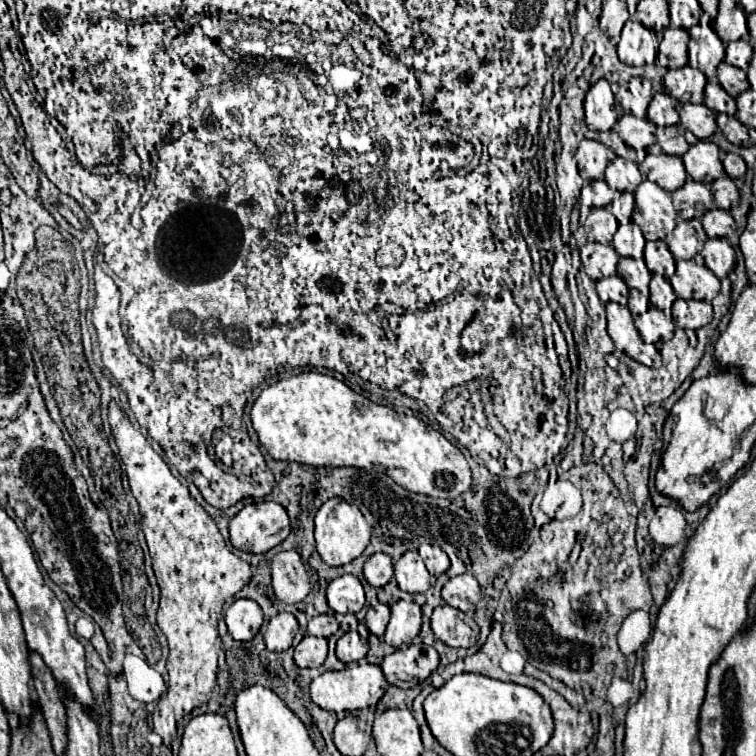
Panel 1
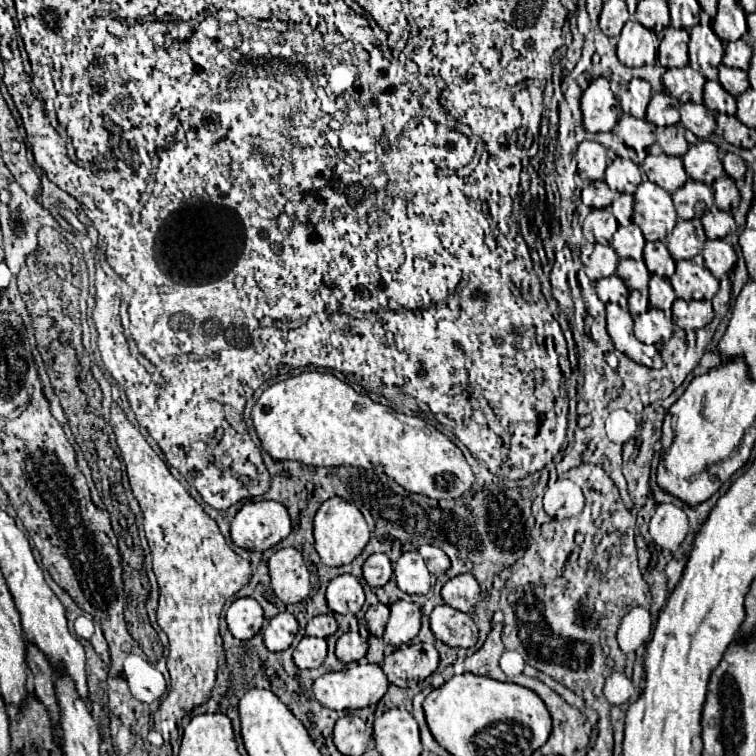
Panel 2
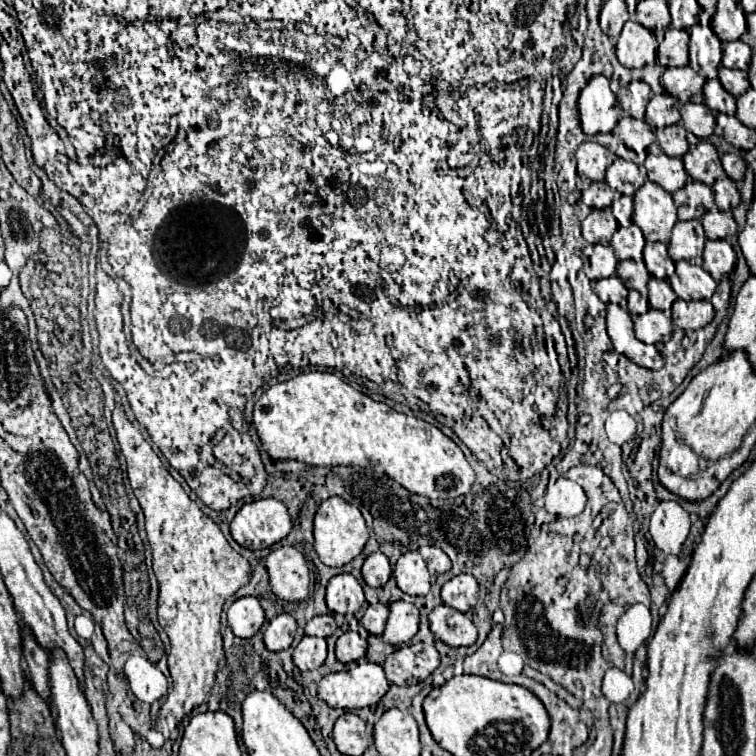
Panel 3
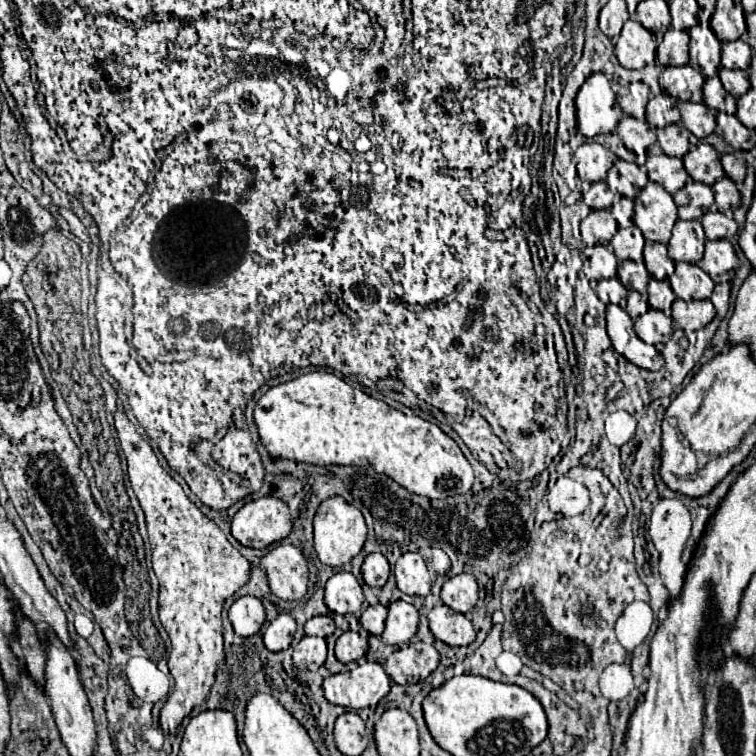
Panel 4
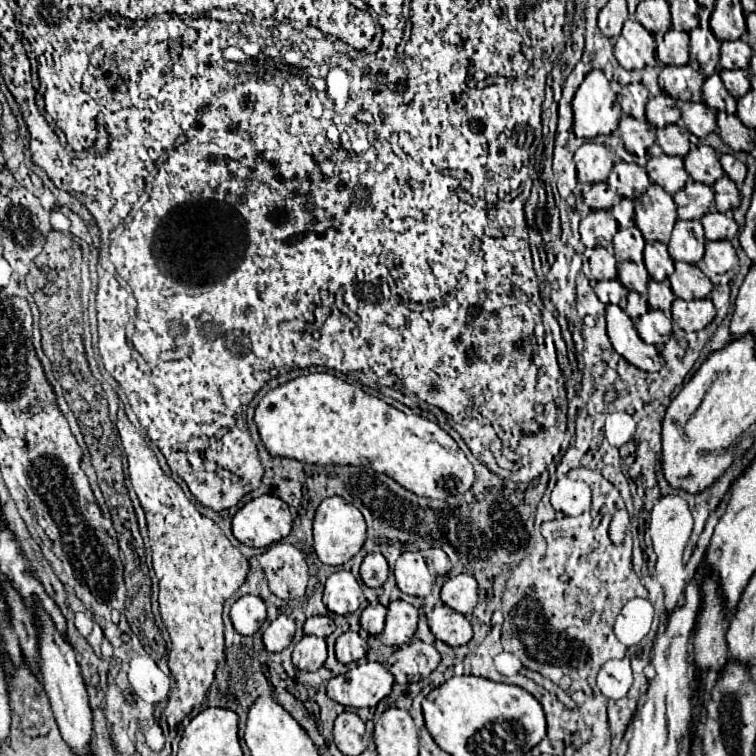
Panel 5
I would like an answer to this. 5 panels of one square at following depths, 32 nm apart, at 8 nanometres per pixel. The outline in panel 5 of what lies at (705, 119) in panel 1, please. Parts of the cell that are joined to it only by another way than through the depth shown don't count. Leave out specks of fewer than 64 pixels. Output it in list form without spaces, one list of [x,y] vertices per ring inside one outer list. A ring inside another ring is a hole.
[[[680,102],[680,112],[686,128],[698,136],[704,138],[716,128],[716,112],[708,108],[704,102]]]

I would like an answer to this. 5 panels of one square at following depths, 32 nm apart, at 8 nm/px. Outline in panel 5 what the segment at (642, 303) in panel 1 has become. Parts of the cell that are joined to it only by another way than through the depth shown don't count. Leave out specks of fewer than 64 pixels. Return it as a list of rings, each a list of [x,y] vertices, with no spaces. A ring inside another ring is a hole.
[[[630,291],[628,294],[628,306],[626,306],[626,314],[630,318],[636,318],[636,316],[642,316],[649,310],[649,306],[646,301],[640,298],[638,292]]]

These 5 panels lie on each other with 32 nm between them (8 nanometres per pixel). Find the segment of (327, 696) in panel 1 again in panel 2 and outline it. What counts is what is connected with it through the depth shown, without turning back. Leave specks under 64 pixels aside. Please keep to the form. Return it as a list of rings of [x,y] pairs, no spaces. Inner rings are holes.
[[[366,660],[352,662],[340,672],[328,672],[314,682],[314,696],[320,704],[332,710],[356,710],[378,704],[378,700],[386,694],[388,680],[378,664],[370,664]]]

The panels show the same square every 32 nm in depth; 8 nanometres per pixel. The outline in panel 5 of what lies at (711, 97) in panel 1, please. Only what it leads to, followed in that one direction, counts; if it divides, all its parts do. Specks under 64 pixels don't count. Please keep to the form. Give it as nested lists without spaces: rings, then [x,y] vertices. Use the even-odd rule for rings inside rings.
[[[714,72],[712,76],[706,78],[706,82],[702,86],[702,98],[704,98],[704,102],[710,108],[724,110],[728,114],[734,114],[736,112],[736,100],[724,88],[724,82],[722,82],[722,78],[720,78],[718,72]]]

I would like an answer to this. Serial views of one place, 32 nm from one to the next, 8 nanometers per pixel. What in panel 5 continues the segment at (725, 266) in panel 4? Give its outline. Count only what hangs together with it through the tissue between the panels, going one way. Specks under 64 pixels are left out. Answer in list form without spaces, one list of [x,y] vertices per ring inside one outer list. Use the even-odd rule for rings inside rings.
[[[708,240],[706,254],[696,266],[712,280],[712,284],[728,284],[740,270],[736,250],[728,240],[720,240],[720,242]]]

